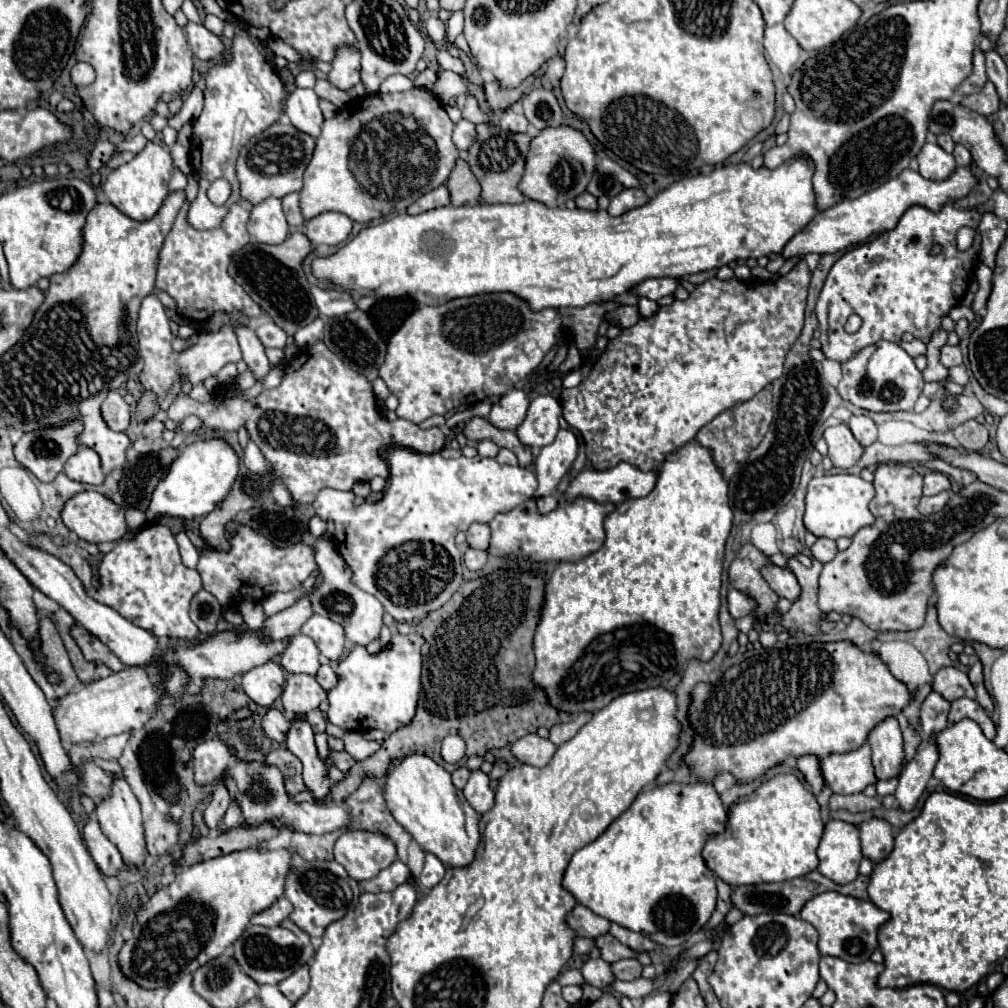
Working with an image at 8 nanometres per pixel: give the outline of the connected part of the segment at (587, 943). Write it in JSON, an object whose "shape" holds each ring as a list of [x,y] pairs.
{"shape":[[[578,937],[576,943],[574,943],[574,953],[586,955],[586,953],[590,953],[590,949],[592,949],[594,945],[596,945],[594,939],[590,939],[590,937]]]}

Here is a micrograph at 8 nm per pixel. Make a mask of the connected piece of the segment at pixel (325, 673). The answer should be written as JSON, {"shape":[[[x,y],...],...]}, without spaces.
{"shape":[[[322,665],[320,671],[318,671],[318,675],[316,675],[316,681],[318,681],[326,691],[330,691],[330,689],[338,683],[338,677],[336,677],[336,673],[334,673],[334,669],[332,669],[330,665]]]}

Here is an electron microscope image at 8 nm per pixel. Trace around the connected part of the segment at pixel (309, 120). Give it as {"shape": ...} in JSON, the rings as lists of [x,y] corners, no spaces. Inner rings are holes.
{"shape":[[[296,87],[288,99],[286,99],[286,115],[290,117],[290,123],[312,137],[320,135],[322,127],[322,111],[318,105],[318,95],[314,89],[300,89]]]}

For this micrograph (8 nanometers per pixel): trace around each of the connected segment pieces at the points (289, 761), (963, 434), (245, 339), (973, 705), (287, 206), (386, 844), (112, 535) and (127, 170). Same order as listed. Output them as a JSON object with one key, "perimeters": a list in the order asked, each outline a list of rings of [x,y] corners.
{"perimeters":[[[[286,747],[270,751],[266,755],[266,765],[274,765],[274,767],[278,767],[282,771],[288,795],[296,795],[300,791],[306,791],[306,785],[302,781],[302,763]]],[[[974,419],[954,427],[952,433],[964,445],[964,449],[968,449],[968,451],[980,451],[988,443],[988,429],[986,429],[986,425],[978,423]]],[[[234,325],[234,331],[242,349],[242,359],[246,361],[248,369],[256,375],[256,379],[262,379],[264,375],[268,375],[270,363],[264,353],[264,345],[256,337],[256,333],[246,325]]],[[[956,699],[952,701],[952,709],[950,709],[950,715],[948,715],[948,721],[950,723],[956,723],[956,721],[962,721],[962,719],[972,719],[980,725],[982,733],[988,737],[988,739],[994,739],[996,735],[996,725],[992,723],[992,719],[986,715],[986,711],[974,701],[974,699]]],[[[290,193],[286,197],[282,197],[282,207],[284,207],[284,213],[286,213],[286,219],[292,227],[302,227],[306,223],[306,219],[302,217],[302,211],[300,211],[300,203],[298,203],[300,195],[298,193]]],[[[344,831],[334,847],[334,859],[352,875],[356,881],[366,881],[376,877],[382,869],[386,869],[396,859],[396,847],[384,835],[372,835],[368,831]]],[[[96,491],[74,495],[64,505],[62,519],[70,531],[90,543],[118,541],[130,531],[124,509]]],[[[150,141],[132,161],[120,165],[106,177],[102,191],[106,193],[108,201],[116,209],[124,211],[124,215],[128,215],[130,219],[136,219],[136,221],[152,219],[152,215],[156,215],[156,211],[162,207],[162,201],[168,197],[166,183],[170,181],[172,171],[174,171],[174,165],[172,165],[170,151],[160,143]]]]}

